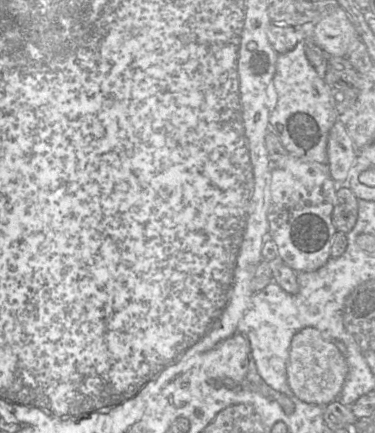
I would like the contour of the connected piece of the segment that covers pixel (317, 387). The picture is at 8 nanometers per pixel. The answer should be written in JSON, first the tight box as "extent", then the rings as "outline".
{"extent":[287,327,348,406],"outline":[[[314,327],[299,330],[292,338],[287,363],[287,380],[295,396],[309,404],[326,406],[337,400],[348,372],[348,363],[335,344]]]}

